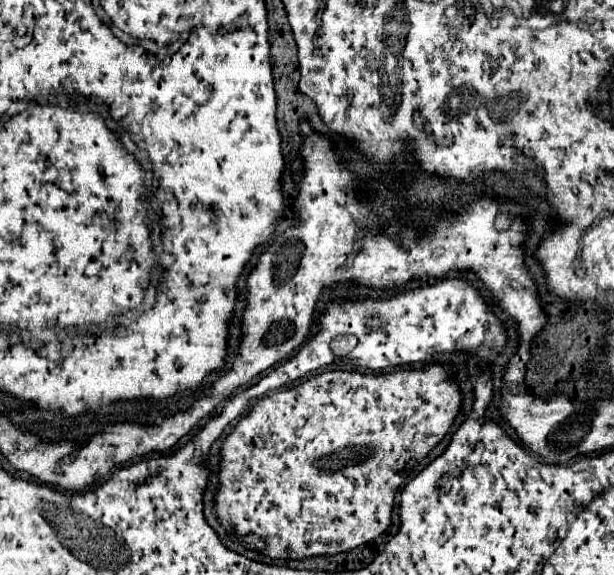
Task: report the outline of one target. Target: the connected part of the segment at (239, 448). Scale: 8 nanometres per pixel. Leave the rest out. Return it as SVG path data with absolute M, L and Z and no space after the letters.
M429 365L421 371L393 371L383 375L363 375L357 371L327 371L309 381L271 393L257 401L257 405L235 425L233 433L227 435L221 447L221 471L219 471L219 491L215 495L215 513L221 519L221 525L227 531L235 531L239 537L255 533L265 541L261 549L271 559L303 559L315 555L335 555L343 551L351 551L363 543L369 543L377 535L385 533L391 525L391 509L395 491L405 483L403 469L413 459L425 459L429 451L445 437L453 419L457 417L461 407L461 395L455 381L451 381L451 369L441 365Z

